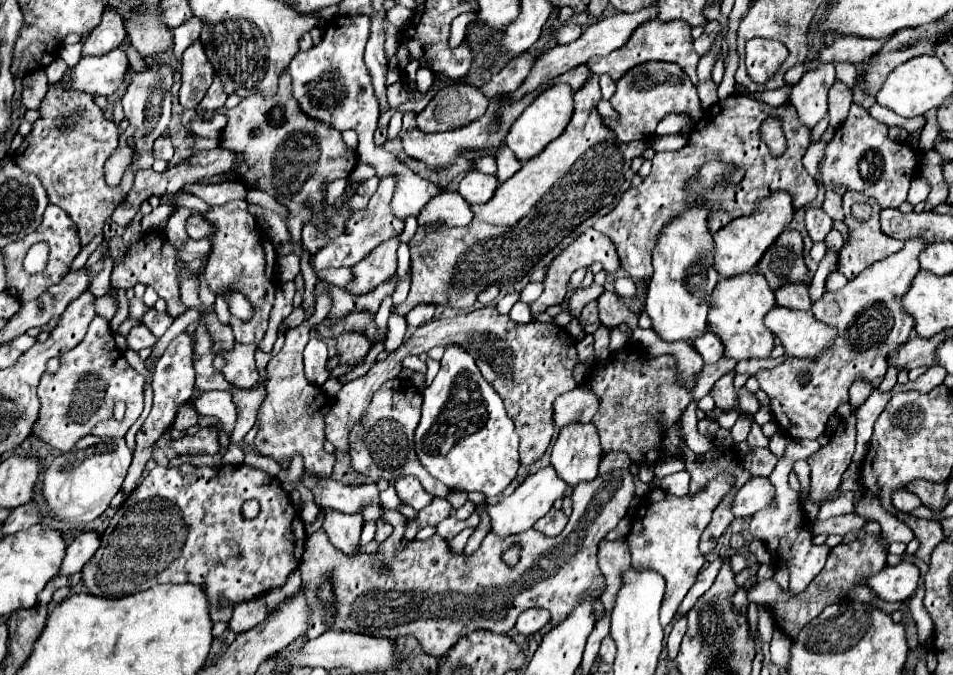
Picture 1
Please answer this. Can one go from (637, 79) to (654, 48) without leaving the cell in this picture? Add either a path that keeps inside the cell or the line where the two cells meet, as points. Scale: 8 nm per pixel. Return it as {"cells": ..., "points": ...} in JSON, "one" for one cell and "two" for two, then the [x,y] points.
{"cells":"two","points":[[616,82],[627,71],[632,70],[633,67],[648,62],[676,63],[686,74]]}

